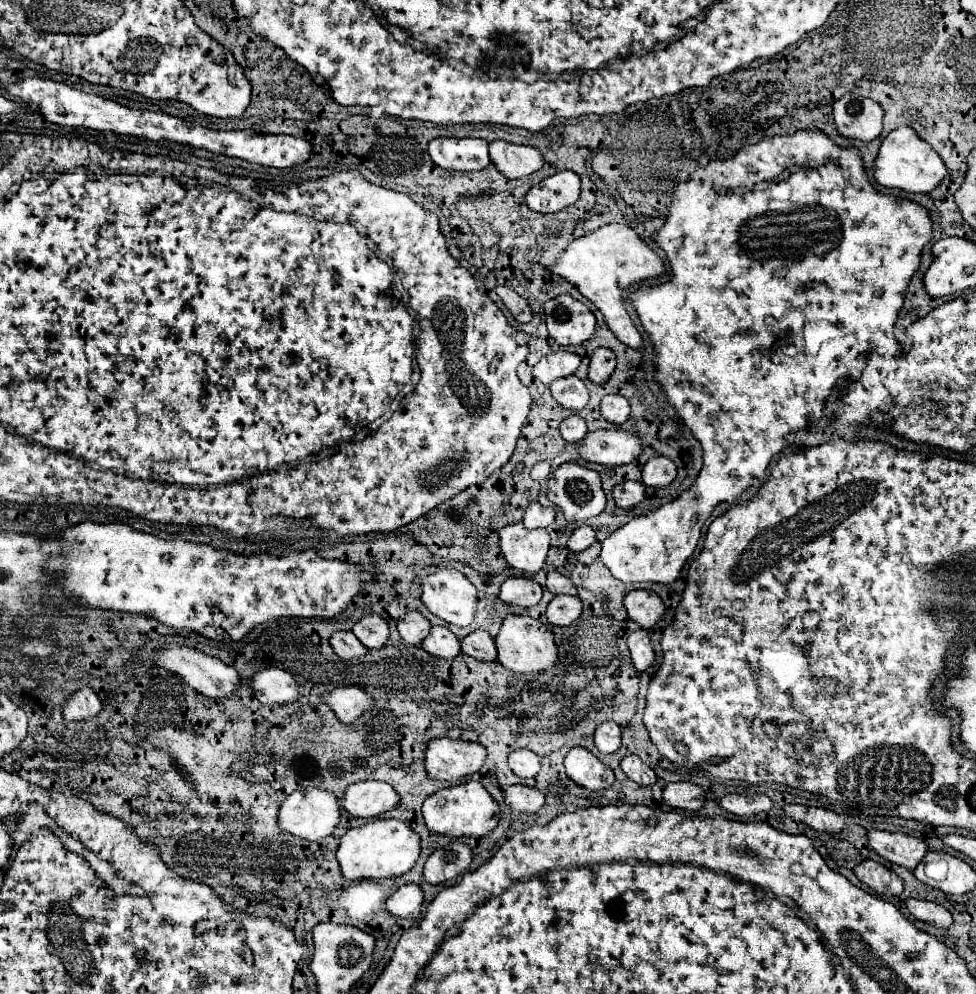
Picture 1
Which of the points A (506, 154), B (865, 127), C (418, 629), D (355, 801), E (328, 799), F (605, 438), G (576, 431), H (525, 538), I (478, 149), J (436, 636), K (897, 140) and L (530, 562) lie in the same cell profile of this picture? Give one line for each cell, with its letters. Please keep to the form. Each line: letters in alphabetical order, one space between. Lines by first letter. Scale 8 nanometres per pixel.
A
B
C
D
E
F
G
H L
I
J
K

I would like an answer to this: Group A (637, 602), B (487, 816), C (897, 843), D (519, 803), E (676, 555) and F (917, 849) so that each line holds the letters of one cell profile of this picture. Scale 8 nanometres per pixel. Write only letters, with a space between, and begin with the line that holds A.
A
B
C F
D
E

